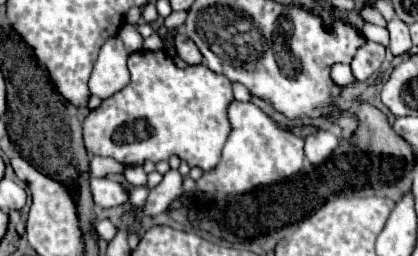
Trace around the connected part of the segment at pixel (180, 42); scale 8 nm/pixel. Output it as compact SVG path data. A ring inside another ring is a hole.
M177 34L177 36L175 36L175 50L177 50L179 58L185 60L187 64L191 64L191 66L203 62L203 56L201 56L199 48L195 46L195 42L189 40L189 38L183 36L183 34Z

